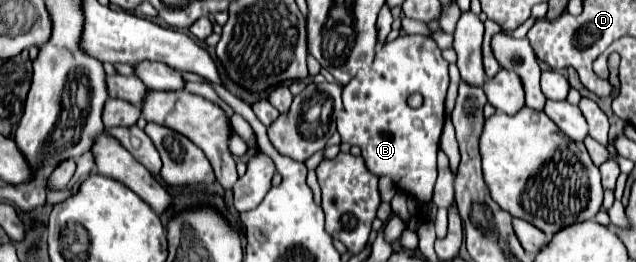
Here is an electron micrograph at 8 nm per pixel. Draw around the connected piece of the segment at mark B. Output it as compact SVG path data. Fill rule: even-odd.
M399 35L395 41L385 43L377 51L371 67L359 71L343 87L343 109L337 113L337 131L341 135L341 141L359 145L361 157L365 159L369 171L377 173L379 177L391 177L401 191L417 197L421 205L431 201L431 193L437 181L437 149L445 123L447 85L447 61L443 59L435 39L427 35ZM413 93L423 95L423 105L419 109L411 109L407 105L407 97Z

